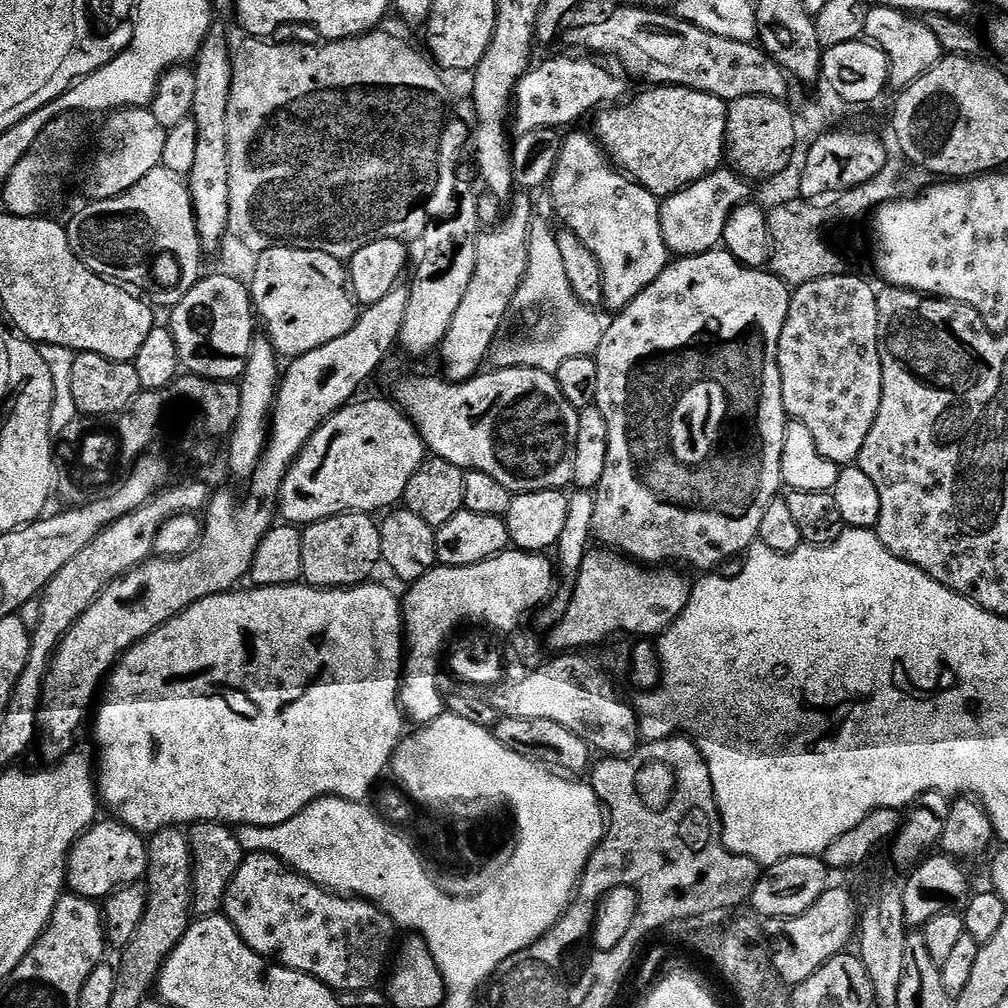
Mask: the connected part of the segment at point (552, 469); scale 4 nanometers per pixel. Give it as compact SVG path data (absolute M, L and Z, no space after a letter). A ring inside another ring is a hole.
M497 368L481 371L479 376L467 380L461 384L454 384L447 379L436 376L408 376L396 384L396 396L394 403L401 412L406 413L412 420L412 425L420 431L420 437L424 439L427 451L437 460L445 460L454 466L469 472L481 472L490 474L497 482L502 482L512 493L533 492L534 490L554 490L555 492L567 489L574 478L574 446L578 446L578 418L580 409L575 408L570 402L566 402L566 394L558 386L555 375L551 372L543 372L537 368Z

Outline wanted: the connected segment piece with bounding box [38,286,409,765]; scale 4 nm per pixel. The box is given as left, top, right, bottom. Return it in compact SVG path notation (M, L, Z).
M398 286L393 292L386 294L382 302L367 305L359 313L356 325L346 330L342 338L334 338L334 342L326 342L326 346L318 346L318 350L310 350L310 354L295 357L289 363L292 365L283 369L280 390L276 394L270 417L268 444L264 448L260 465L250 477L252 489L249 490L244 504L239 504L228 492L220 492L217 496L215 493L208 501L206 515L202 520L204 532L200 535L200 543L191 552L171 558L149 558L145 564L139 564L125 576L120 576L110 586L106 586L103 594L90 606L90 610L86 610L86 614L82 614L82 618L78 618L78 622L74 622L74 626L64 635L58 650L52 655L48 673L42 682L38 714L38 749L48 759L45 761L49 765L59 764L77 747L76 735L84 724L84 715L87 712L89 715L102 685L124 653L129 652L139 640L173 620L179 612L186 611L194 602L207 596L220 596L224 592L233 591L239 585L236 583L251 573L254 550L258 550L258 542L262 542L269 528L273 527L272 515L275 517L278 512L280 487L292 464L300 457L301 450L320 429L320 425L349 403L357 395L355 392L379 370L380 363L388 356L388 351L397 347L402 322L406 319L408 291L407 287Z

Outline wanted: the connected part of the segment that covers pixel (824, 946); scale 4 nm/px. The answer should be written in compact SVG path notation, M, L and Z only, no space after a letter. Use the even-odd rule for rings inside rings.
M829 886L810 910L801 916L789 916L786 920L772 920L770 926L772 964L785 985L795 986L806 982L806 978L810 978L810 974L830 958L841 955L851 940L853 943L858 932L858 904L856 908L846 889Z

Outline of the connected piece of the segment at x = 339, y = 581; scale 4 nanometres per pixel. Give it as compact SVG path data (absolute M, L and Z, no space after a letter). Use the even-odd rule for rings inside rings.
M343 512L325 520L307 525L302 531L302 574L303 583L310 588L357 588L373 579L376 567L381 567L379 523L366 512Z

